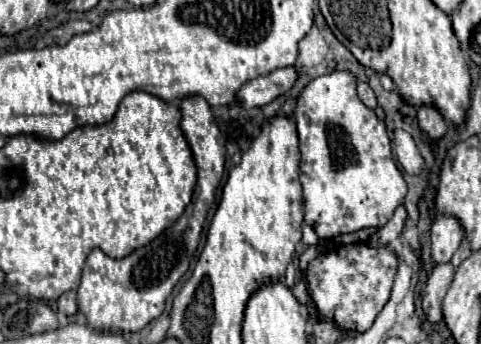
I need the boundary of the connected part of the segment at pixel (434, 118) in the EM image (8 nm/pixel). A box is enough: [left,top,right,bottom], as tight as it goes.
[418,104,446,138]

